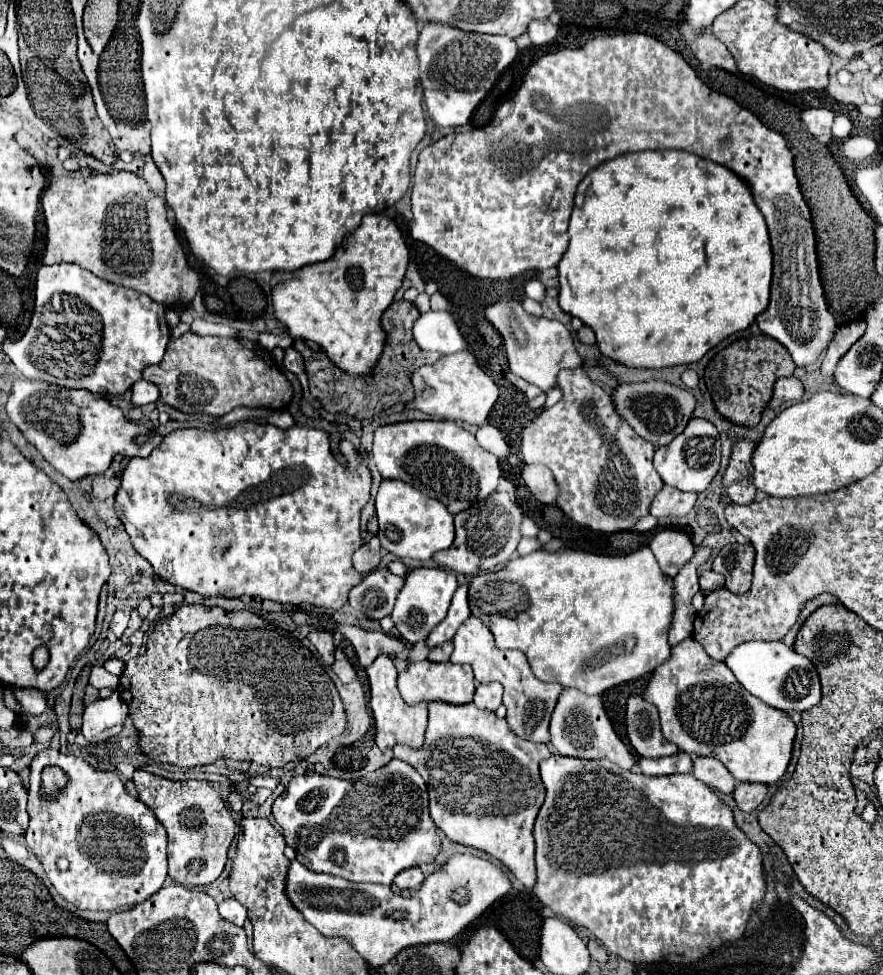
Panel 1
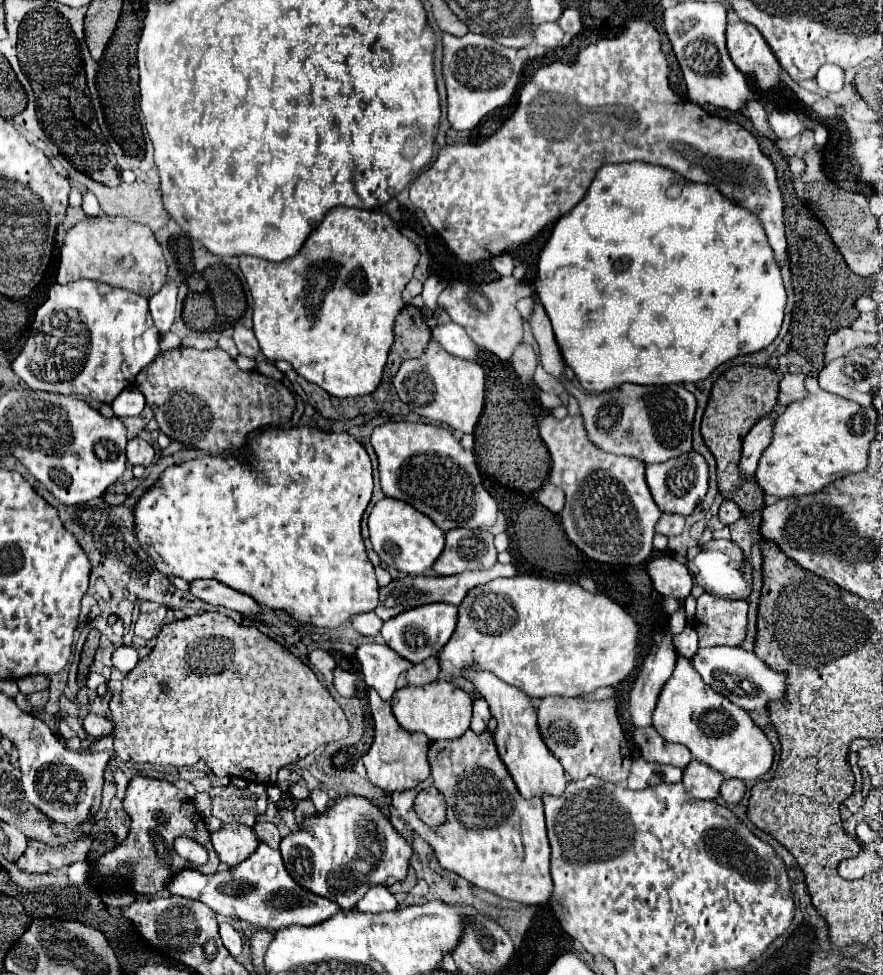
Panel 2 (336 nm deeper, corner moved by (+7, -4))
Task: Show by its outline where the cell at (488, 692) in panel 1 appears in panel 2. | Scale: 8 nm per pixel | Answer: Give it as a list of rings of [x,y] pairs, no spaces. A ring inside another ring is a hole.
[[[476,699],[474,701],[474,713],[472,713],[472,725],[470,729],[474,733],[484,733],[486,727],[488,727],[488,721],[490,721],[490,707],[484,699]]]

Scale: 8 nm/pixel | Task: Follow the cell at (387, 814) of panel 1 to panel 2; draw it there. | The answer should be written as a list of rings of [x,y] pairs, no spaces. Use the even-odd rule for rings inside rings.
[[[342,797],[328,809],[328,813],[322,817],[308,817],[304,821],[304,827],[318,827],[312,831],[296,831],[290,833],[280,841],[280,853],[284,859],[284,867],[290,873],[290,877],[306,891],[312,891],[314,895],[326,897],[334,903],[338,903],[340,909],[348,911],[354,909],[356,903],[364,897],[364,893],[374,885],[394,885],[406,877],[410,857],[412,857],[412,845],[406,843],[404,837],[396,833],[390,821],[382,815],[382,811],[372,805],[364,797]]]

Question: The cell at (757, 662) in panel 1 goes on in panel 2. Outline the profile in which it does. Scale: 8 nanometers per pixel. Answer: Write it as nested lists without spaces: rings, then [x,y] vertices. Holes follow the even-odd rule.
[[[704,647],[698,649],[692,657],[694,669],[702,675],[702,681],[712,687],[716,693],[730,699],[734,705],[752,711],[762,709],[770,701],[782,699],[786,693],[786,675],[772,671],[766,663],[762,663],[752,651],[742,647]]]

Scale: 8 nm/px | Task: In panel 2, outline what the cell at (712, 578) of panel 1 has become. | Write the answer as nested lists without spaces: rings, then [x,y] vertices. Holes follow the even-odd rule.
[[[778,413],[766,415],[746,435],[744,449],[742,449],[742,461],[740,461],[740,471],[742,471],[744,477],[754,475],[758,459],[764,453],[764,447],[768,447],[770,441],[772,441],[772,429],[774,429],[774,419],[776,417],[778,417]]]

